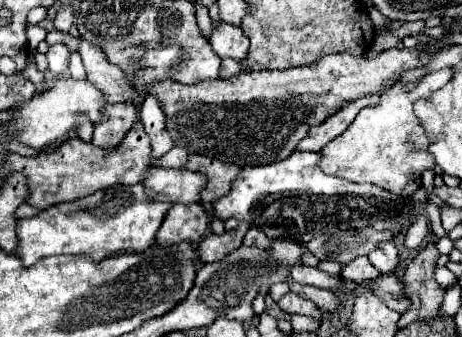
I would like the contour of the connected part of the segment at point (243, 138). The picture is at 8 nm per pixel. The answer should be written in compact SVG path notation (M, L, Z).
M389 49L377 57L353 57L349 53L325 55L319 61L293 67L285 71L245 71L241 69L231 79L213 79L195 85L181 85L175 81L157 81L151 85L149 93L157 97L165 113L165 129L173 137L177 147L185 147L189 153L201 153L223 163L237 167L247 165L269 165L287 159L297 143L309 133L309 127L321 125L333 113L337 113L347 101L359 99L367 93L381 93L383 85L389 81L399 81L399 77L415 67L423 67L431 61L429 55L417 57L415 49Z

